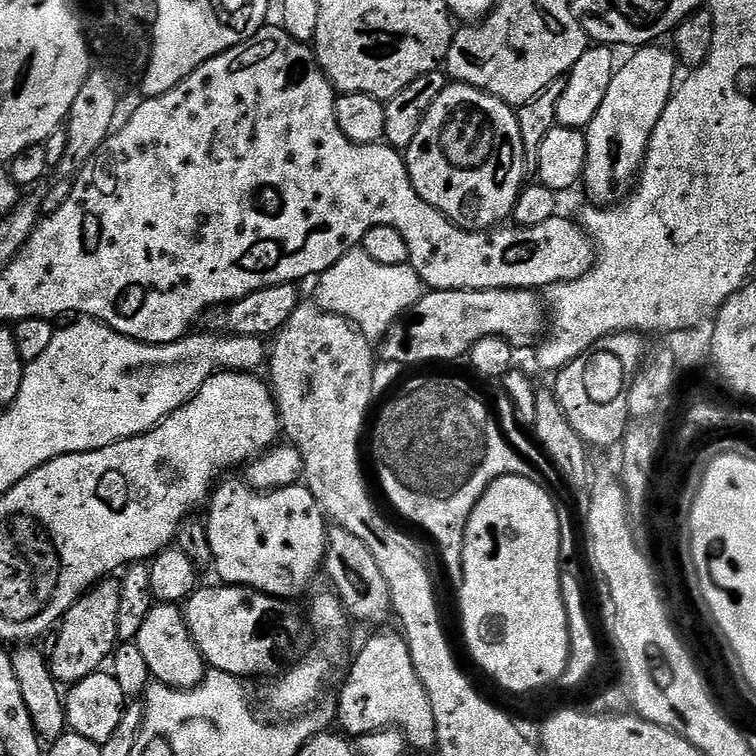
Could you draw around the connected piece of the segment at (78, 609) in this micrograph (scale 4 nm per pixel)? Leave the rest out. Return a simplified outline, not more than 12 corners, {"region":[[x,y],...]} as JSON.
{"region":[[105,578],[64,615],[52,677],[71,686],[118,647],[120,580]]}

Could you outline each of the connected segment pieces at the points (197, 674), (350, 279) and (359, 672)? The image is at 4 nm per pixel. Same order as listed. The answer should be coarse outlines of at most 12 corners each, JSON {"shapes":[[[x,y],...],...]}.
{"shapes":[[[153,603],[134,642],[155,683],[202,683],[180,604]],[[363,250],[320,273],[315,303],[373,342],[420,301],[420,275]],[[396,632],[360,648],[334,707],[349,737],[435,749],[428,692]]]}

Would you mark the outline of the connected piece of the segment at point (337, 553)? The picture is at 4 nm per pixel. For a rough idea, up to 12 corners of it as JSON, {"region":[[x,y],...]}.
{"region":[[329,527],[322,568],[353,621],[389,611],[362,538]]}

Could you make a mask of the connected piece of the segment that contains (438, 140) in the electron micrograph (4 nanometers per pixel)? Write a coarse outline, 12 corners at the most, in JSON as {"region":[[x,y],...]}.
{"region":[[452,82],[406,149],[414,190],[466,232],[511,217],[513,105]]}

